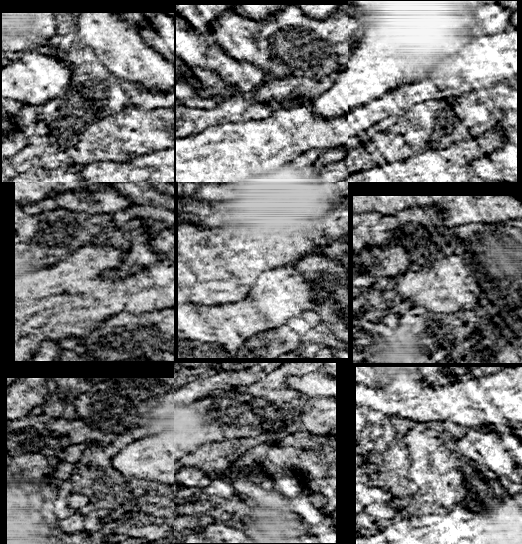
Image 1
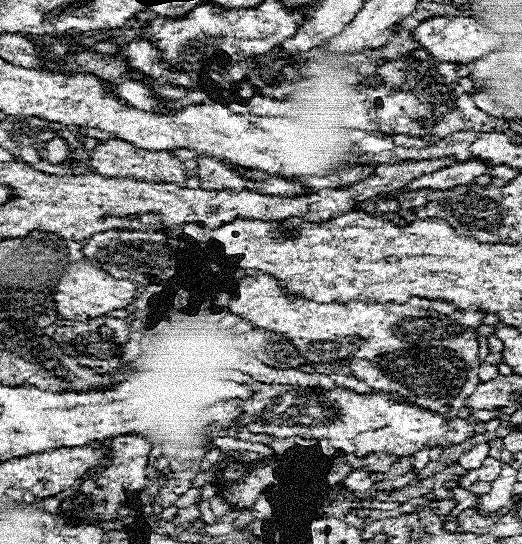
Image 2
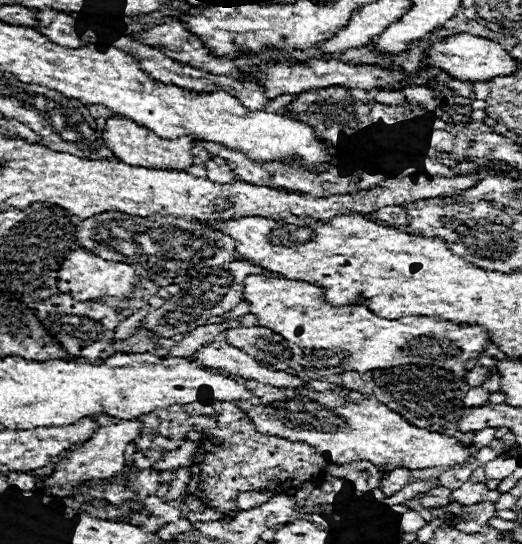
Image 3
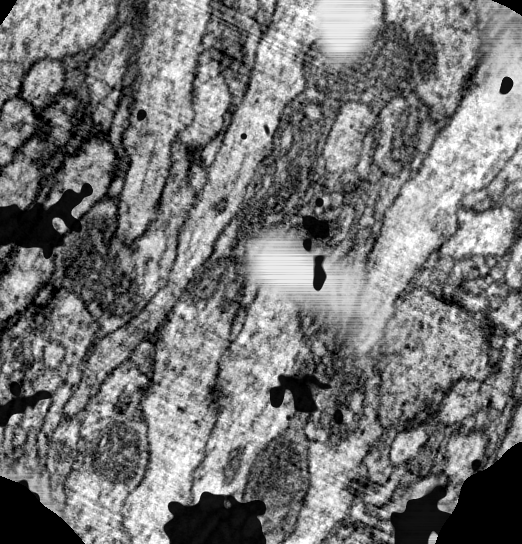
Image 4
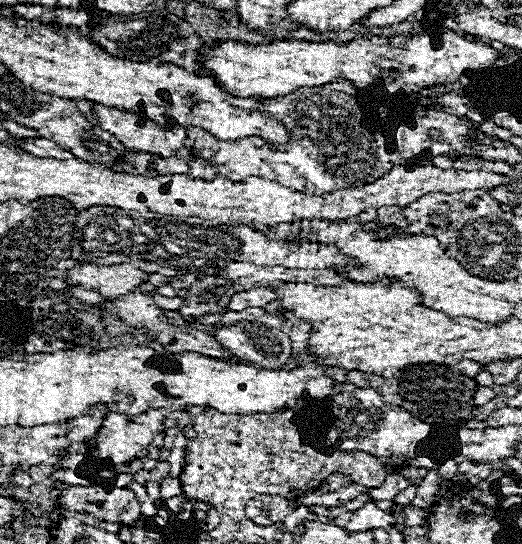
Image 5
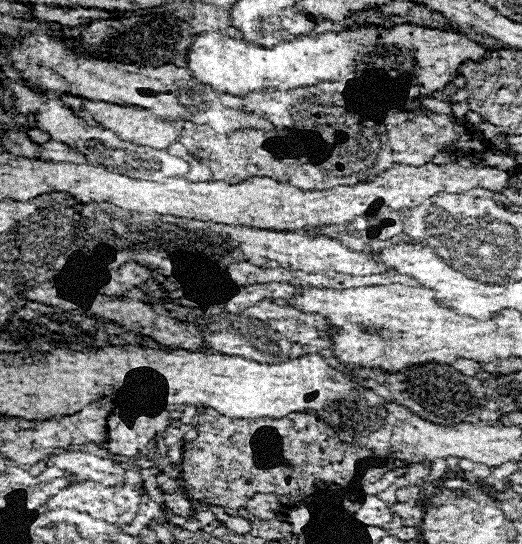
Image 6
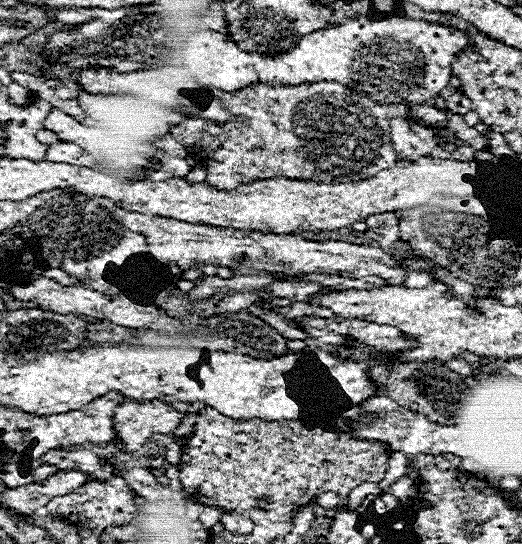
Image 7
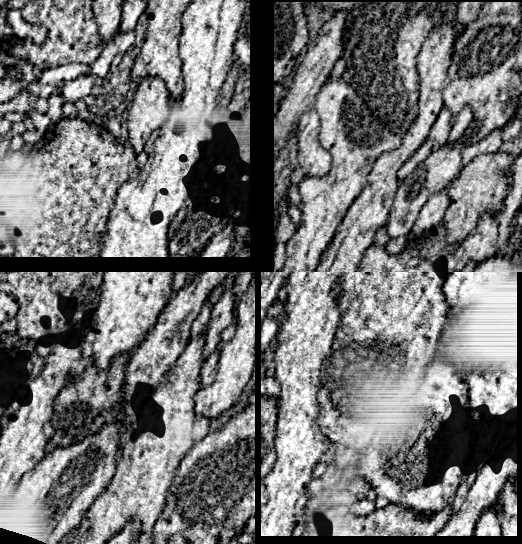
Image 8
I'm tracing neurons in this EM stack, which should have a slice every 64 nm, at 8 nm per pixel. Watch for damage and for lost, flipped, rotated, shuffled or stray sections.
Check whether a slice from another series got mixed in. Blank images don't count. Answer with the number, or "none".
none

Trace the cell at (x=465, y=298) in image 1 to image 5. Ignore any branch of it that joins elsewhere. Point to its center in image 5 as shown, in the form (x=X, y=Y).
(x=113, y=282)

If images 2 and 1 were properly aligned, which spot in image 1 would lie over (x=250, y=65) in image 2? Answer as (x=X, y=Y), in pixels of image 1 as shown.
(x=249, y=69)

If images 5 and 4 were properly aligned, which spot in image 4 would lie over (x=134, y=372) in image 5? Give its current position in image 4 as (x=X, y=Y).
(x=411, y=214)

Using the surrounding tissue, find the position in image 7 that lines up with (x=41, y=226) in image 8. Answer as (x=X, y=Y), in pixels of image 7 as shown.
(x=295, y=480)

